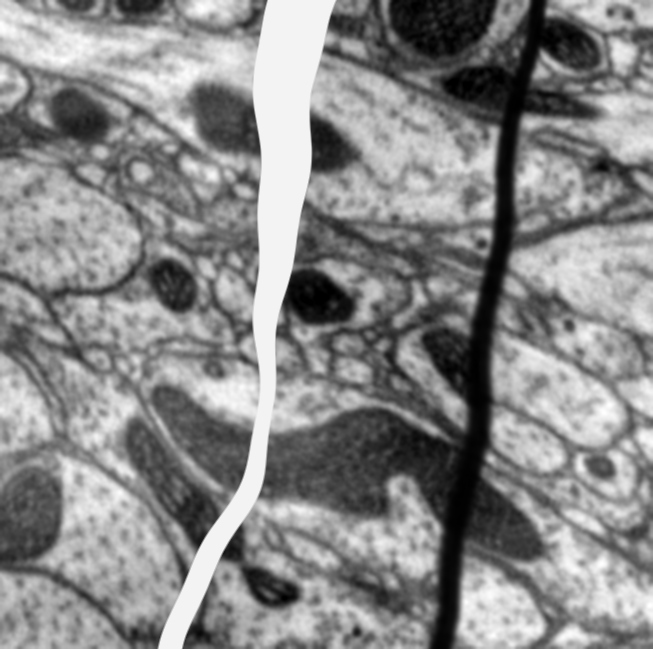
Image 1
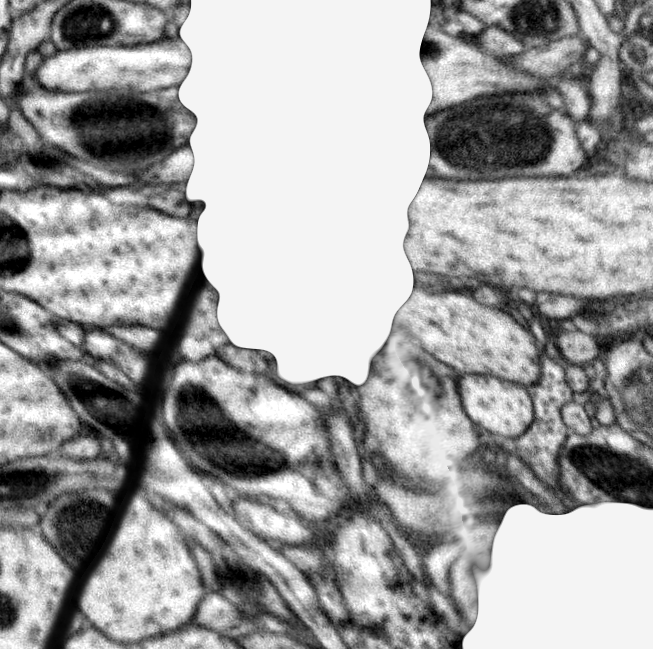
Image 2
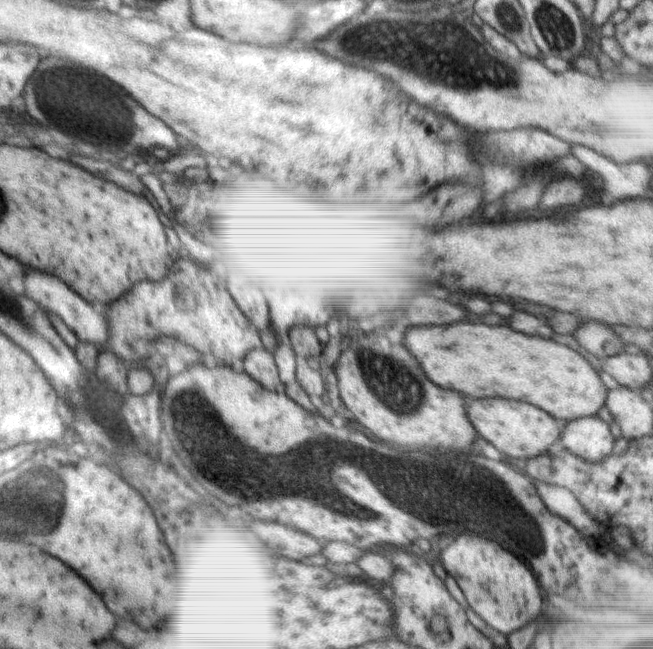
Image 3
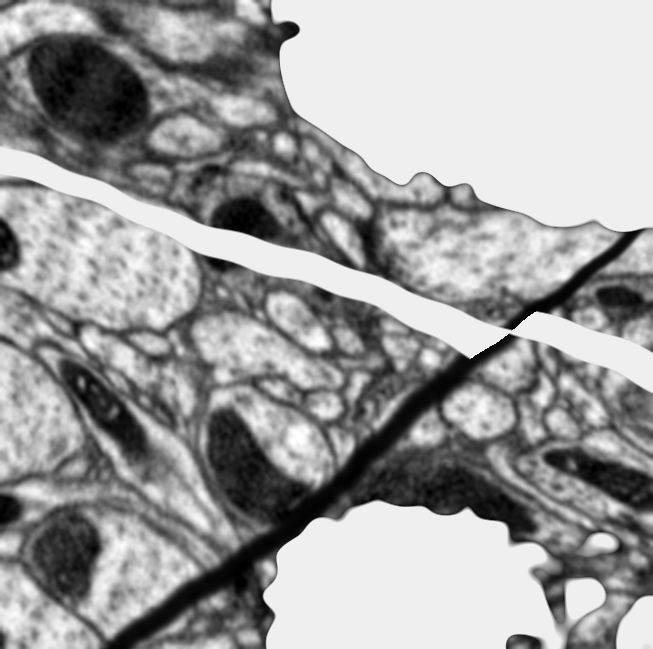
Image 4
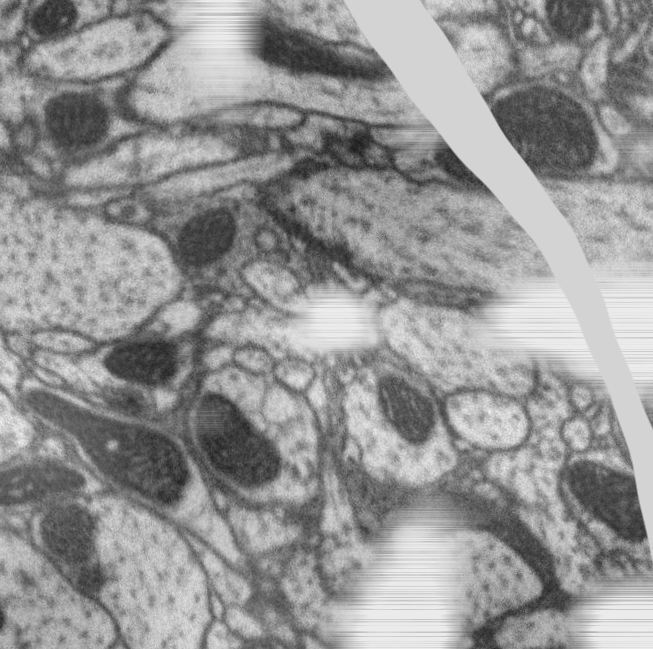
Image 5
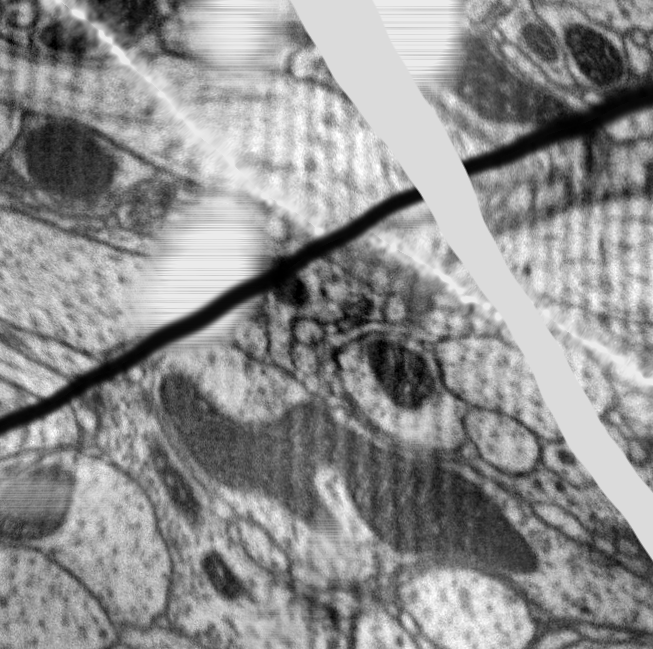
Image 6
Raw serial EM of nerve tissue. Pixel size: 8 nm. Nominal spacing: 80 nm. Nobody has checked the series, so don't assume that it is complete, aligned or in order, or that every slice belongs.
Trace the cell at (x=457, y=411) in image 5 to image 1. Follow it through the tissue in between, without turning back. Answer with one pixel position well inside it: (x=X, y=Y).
(x=527, y=444)

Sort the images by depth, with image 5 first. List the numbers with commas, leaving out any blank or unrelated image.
5, 2, 4, 3, 6, 1

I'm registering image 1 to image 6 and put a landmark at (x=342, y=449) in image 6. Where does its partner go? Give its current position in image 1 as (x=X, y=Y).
(x=419, y=453)

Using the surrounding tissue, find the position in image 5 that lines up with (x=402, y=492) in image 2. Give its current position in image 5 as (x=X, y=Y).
(x=375, y=486)

